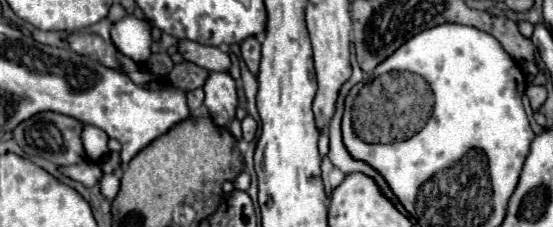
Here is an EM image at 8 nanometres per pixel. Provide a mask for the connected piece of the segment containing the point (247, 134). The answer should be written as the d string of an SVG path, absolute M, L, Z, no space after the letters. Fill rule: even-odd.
M246 115L246 117L242 119L242 135L244 135L244 139L246 139L246 141L252 141L252 139L256 137L256 129L258 129L256 121L254 121L250 115Z

